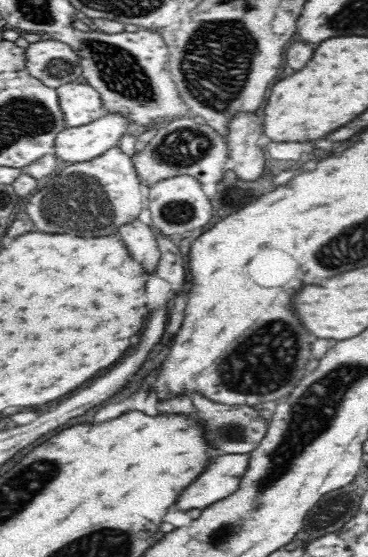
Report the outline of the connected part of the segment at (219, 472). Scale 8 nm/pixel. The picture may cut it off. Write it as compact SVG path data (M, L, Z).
M250 453L212 457L203 474L181 492L175 508L186 512L191 508L205 509L217 500L230 496L246 472Z

